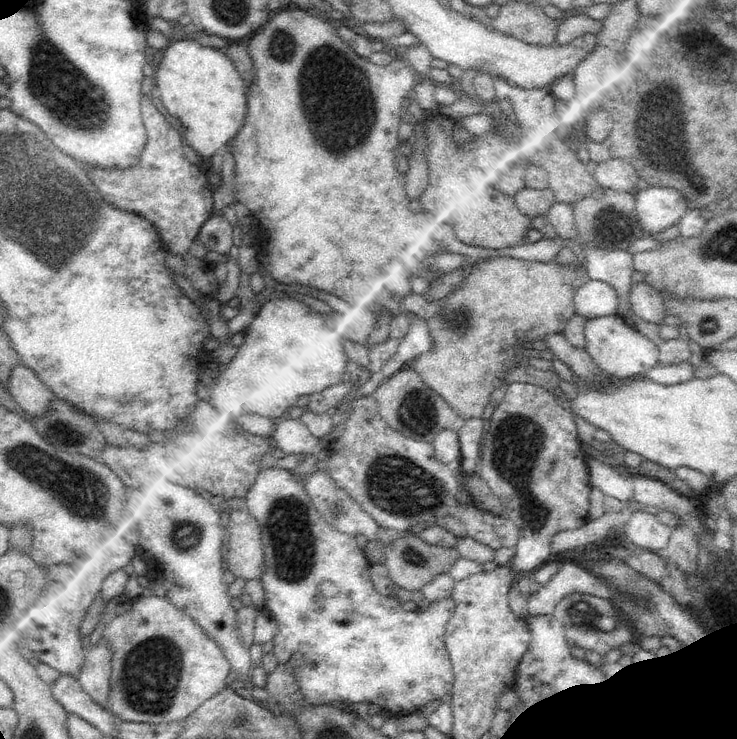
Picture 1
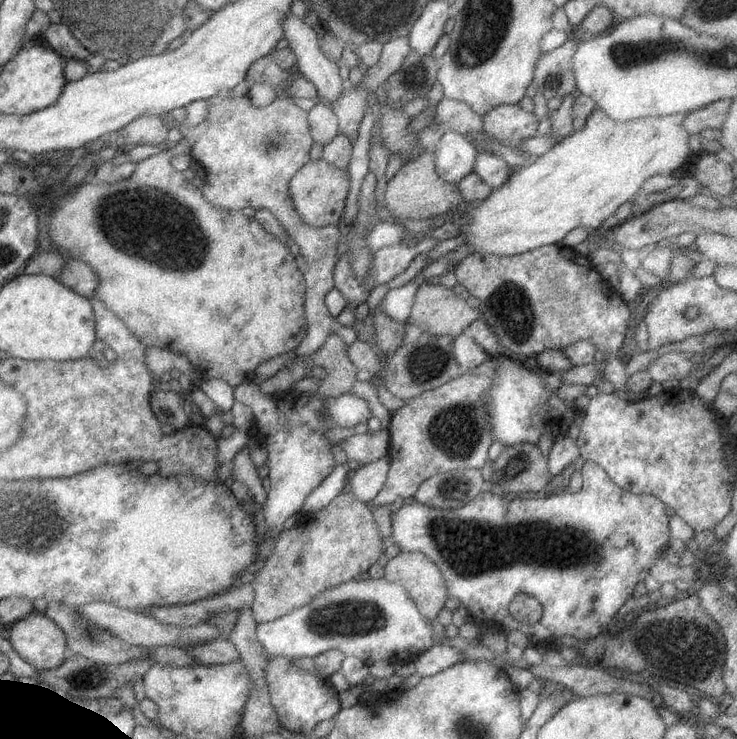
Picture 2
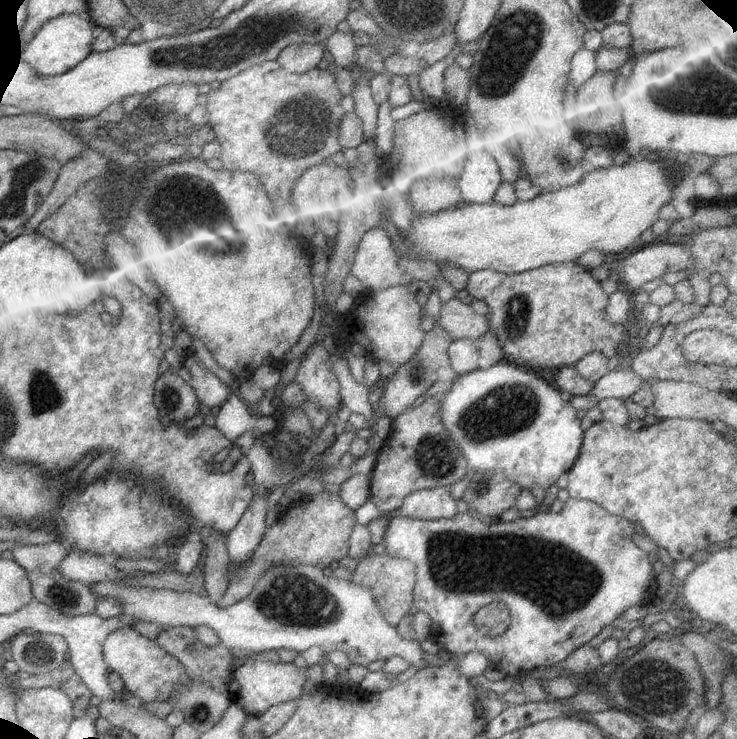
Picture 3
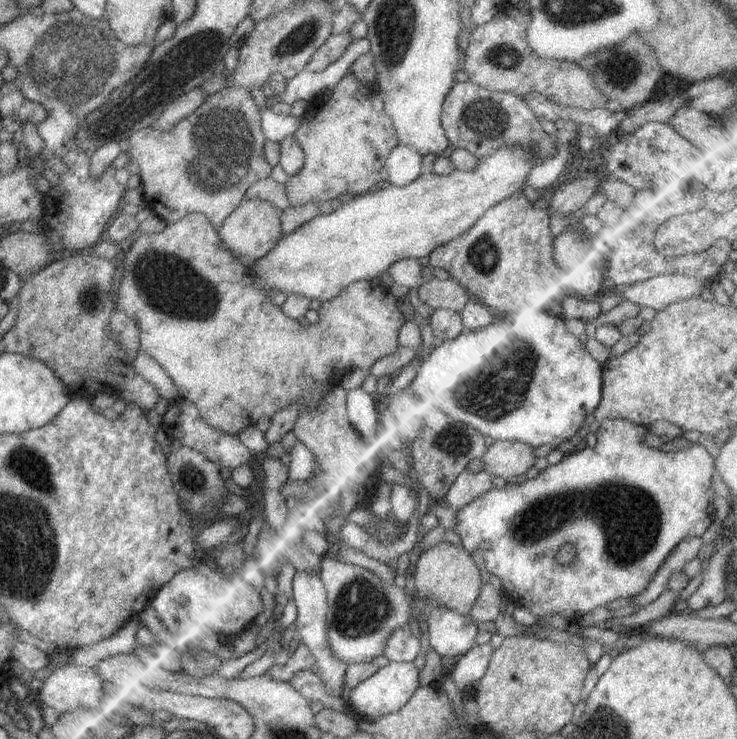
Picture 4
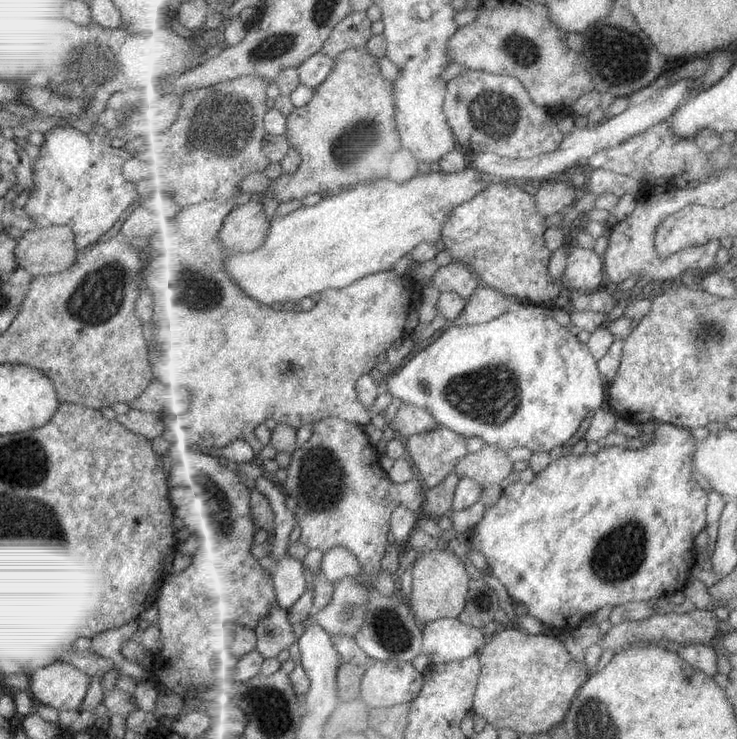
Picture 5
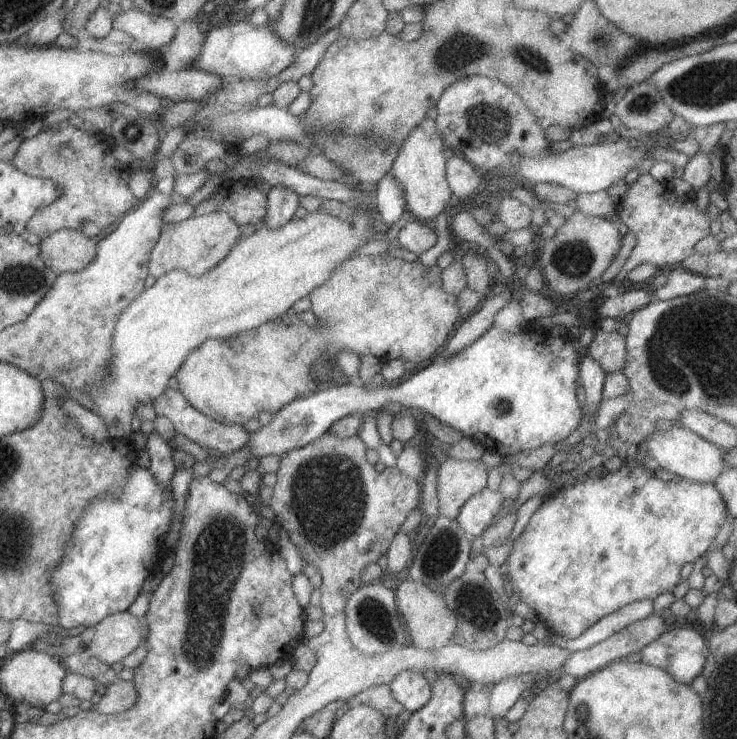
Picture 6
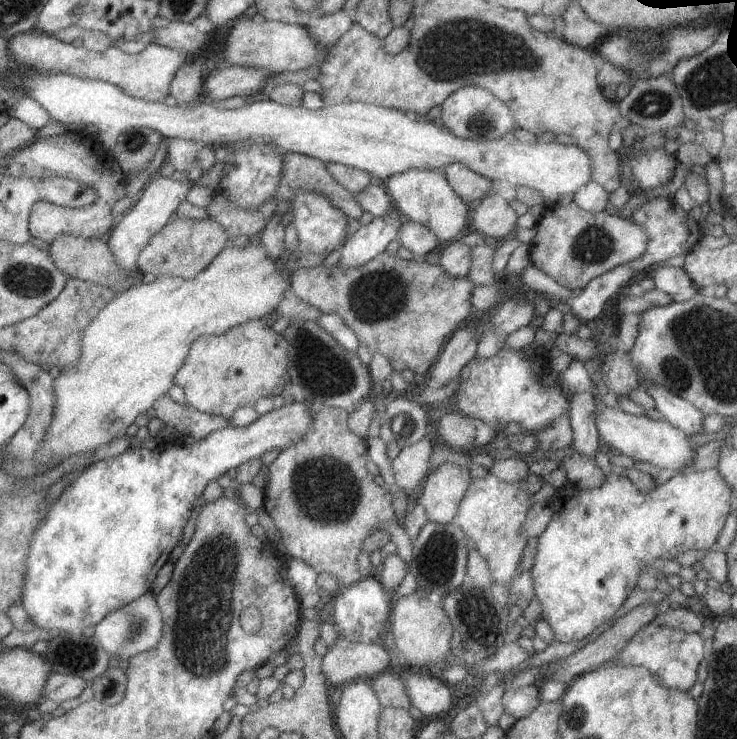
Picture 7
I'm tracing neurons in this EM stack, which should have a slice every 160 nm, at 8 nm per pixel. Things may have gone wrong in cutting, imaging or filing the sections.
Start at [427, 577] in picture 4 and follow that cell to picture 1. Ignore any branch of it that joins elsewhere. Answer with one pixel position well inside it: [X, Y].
[244, 558]

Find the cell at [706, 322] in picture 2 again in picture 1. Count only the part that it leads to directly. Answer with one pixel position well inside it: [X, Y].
[571, 579]

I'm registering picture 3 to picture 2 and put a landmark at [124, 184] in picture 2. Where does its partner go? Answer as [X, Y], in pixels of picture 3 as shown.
[145, 156]

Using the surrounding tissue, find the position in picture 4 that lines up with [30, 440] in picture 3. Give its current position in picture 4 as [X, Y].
[63, 552]

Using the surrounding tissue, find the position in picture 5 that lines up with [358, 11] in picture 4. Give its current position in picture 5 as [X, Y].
[362, 3]

